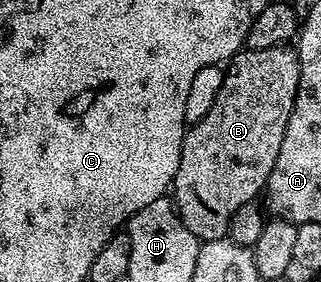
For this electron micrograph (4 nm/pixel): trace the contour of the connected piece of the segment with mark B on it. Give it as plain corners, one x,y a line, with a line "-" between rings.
287,45
264,49
244,48
231,58
226,69
227,74
207,114
183,134
181,163
173,182
173,200
179,218
200,242
224,240
230,234
231,220
239,208
252,204
255,196
264,192
269,175
277,163
281,139
285,139
285,127
289,127
289,115
293,115
299,90
299,55

